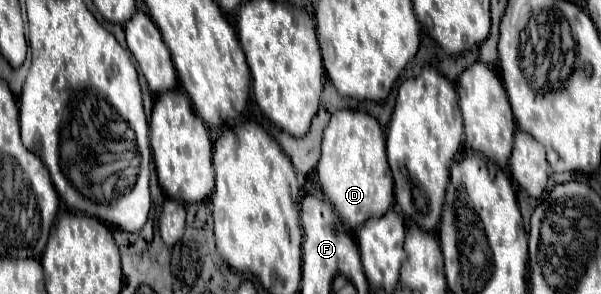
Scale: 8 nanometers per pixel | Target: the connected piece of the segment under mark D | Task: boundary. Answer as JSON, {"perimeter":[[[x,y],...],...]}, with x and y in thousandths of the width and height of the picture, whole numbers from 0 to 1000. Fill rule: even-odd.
{"perimeter":[[[564,374],[551,395],[537,456],[527,619],[581,782],[597,776],[607,741],[641,728],[654,701],[654,599],[641,537],[641,456],[624,395],[594,374]]]}

